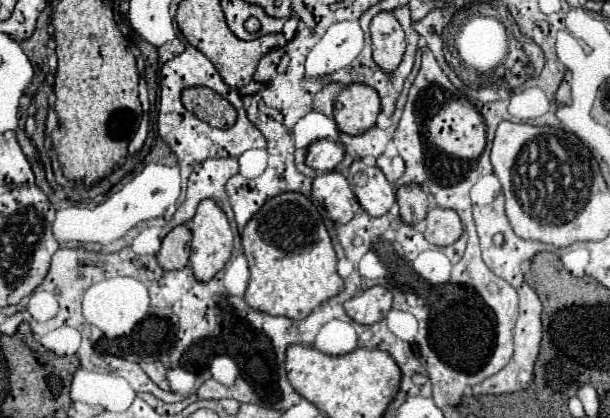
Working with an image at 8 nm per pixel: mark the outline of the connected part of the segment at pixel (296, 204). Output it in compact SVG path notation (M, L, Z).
M284 192L266 200L244 226L242 248L250 266L244 300L254 310L304 320L316 306L344 288L344 280L336 272L330 234L312 200L300 192Z

